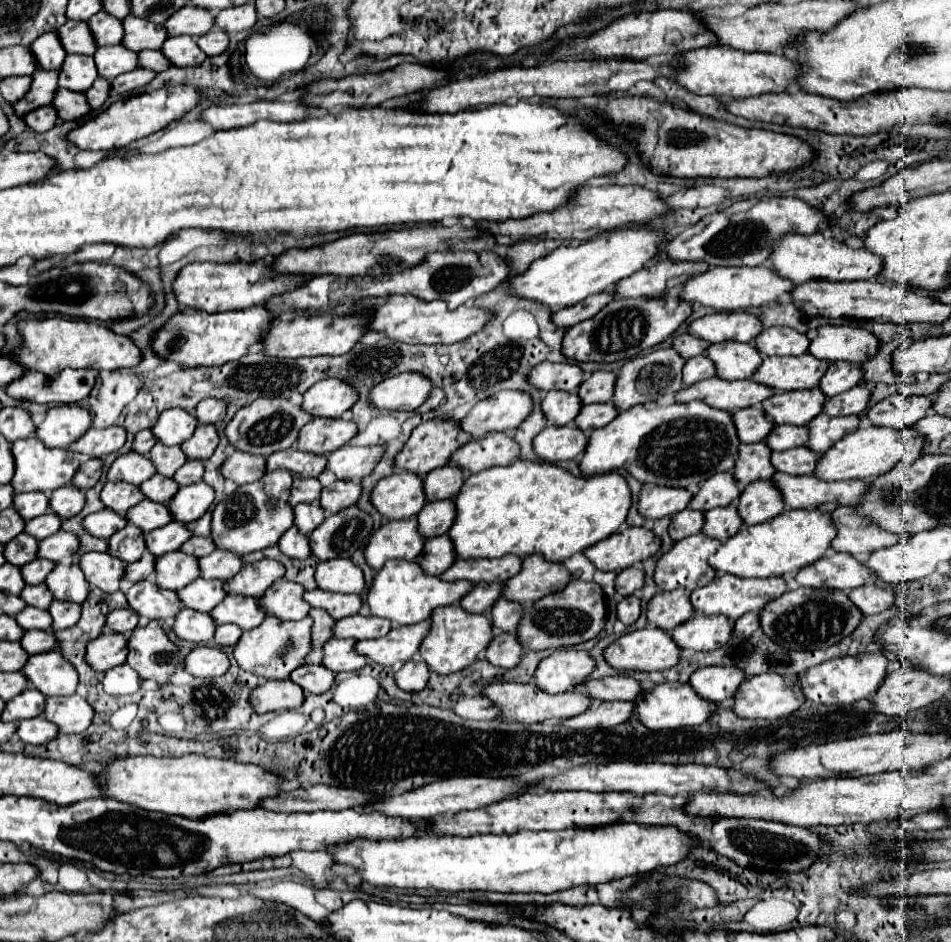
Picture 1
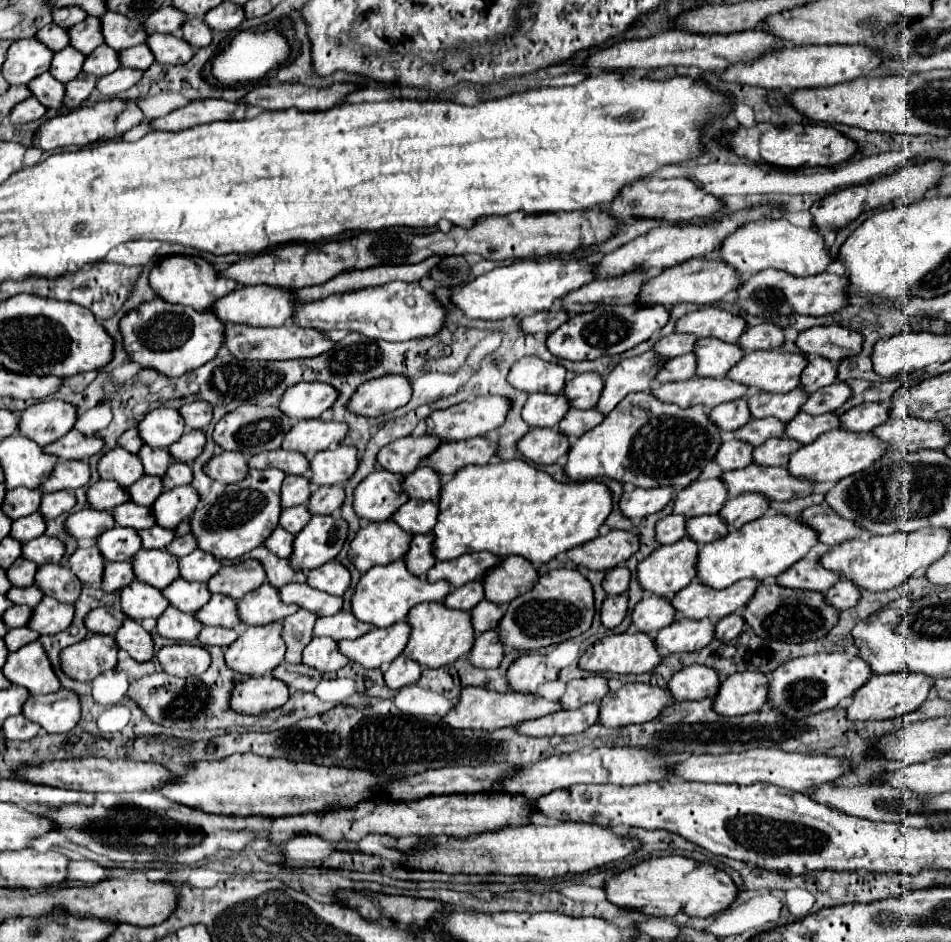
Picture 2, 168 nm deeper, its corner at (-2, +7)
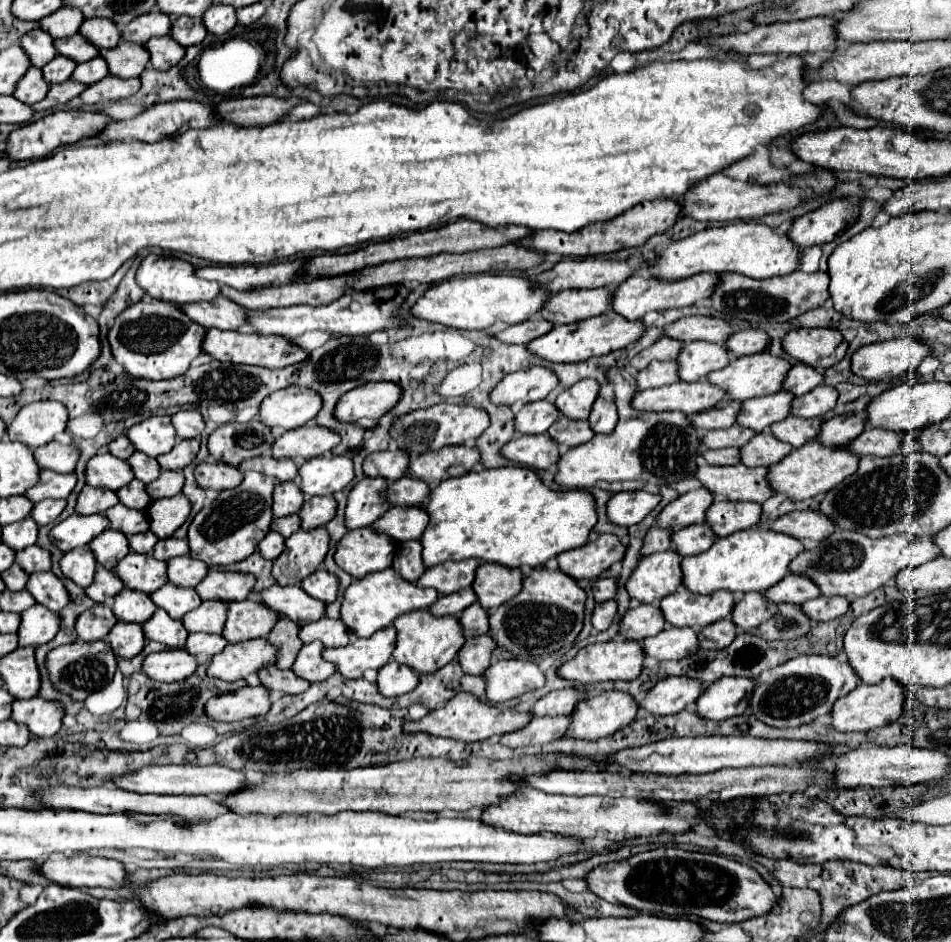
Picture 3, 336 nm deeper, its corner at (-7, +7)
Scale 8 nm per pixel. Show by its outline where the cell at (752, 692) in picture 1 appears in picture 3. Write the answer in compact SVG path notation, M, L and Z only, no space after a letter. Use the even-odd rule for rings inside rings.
M719 678L709 684L695 700L695 712L715 722L741 714L749 704L753 682L747 678Z

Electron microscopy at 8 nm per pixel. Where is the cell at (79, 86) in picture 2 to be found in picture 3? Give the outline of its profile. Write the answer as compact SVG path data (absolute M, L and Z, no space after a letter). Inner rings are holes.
M67 80L63 84L53 84L45 96L43 102L37 104L37 108L57 108L57 106L63 106L67 104L71 98L79 96L79 92L85 90L85 86L81 86L79 82L73 82L73 80Z

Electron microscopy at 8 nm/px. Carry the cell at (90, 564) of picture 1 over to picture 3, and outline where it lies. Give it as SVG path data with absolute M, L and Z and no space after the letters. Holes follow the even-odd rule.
M87 546L71 550L71 552L63 554L63 558L59 560L59 568L61 568L63 576L73 580L81 588L87 588L93 582L95 566L97 566L97 562Z

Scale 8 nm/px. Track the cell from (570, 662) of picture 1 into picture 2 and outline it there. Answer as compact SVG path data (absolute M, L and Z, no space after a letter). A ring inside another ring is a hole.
M524 654L508 668L510 688L518 692L536 694L544 682L558 678L558 670L550 670L546 664L546 656L542 654Z

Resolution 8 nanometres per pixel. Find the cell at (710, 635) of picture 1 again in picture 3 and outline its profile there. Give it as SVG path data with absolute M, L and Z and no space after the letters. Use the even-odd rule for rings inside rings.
M669 626L657 636L643 638L641 648L645 656L653 656L659 662L661 660L681 660L693 654L693 650L697 650L697 634L695 630L689 630L689 628Z

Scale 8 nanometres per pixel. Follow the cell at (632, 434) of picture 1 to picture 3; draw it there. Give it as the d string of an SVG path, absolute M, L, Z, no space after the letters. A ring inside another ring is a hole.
M609 368L605 378L607 378L609 384L613 384L615 402L617 402L617 408L619 408L619 424L617 424L615 432L609 434L609 436L597 434L589 442L581 444L581 446L575 446L575 448L569 448L557 462L555 482L561 488L569 488L569 490L603 488L603 490L615 494L615 492L623 492L623 490L639 490L643 486L663 486L663 484L669 484L669 482L675 482L675 480L691 478L693 470L697 468L695 458L699 456L701 438L699 438L697 430L693 430L689 418L683 412L647 412L647 414L639 414L637 410L633 410L629 406L629 398L633 398L633 394L637 392L635 378L631 378L625 368Z

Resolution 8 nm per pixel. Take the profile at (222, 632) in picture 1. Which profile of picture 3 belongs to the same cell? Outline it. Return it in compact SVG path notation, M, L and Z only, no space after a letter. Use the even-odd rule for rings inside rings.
M189 634L187 642L185 642L185 650L189 650L189 654L197 656L197 654L219 654L223 648L227 646L227 642L219 636L219 634Z

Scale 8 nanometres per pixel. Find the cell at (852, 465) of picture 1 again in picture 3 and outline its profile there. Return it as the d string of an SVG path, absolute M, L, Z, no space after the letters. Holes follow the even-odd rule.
M807 442L801 448L791 450L781 462L769 466L767 482L775 494L783 494L793 502L807 500L819 494L827 494L833 490L839 482L843 482L847 476L851 476L859 466L859 458L853 458L849 450L845 448L823 448L817 446L817 442Z

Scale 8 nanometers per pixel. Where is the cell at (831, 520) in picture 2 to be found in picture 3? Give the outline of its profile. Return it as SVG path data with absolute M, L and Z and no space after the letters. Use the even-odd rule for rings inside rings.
M803 510L803 512L791 512L785 516L779 516L771 524L771 530L789 534L797 540L819 542L821 538L827 538L835 530L835 526L823 514L819 514L815 510Z

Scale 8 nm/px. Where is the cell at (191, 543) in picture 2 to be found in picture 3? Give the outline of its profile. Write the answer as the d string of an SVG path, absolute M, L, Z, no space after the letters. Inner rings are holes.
M177 538L159 540L157 546L153 548L153 558L157 560L169 560L169 558L183 556L183 554L189 554L189 546L185 540L177 540Z

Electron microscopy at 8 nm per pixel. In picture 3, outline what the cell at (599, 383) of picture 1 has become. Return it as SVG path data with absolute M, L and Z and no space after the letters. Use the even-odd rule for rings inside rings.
M581 380L581 382L565 388L557 396L555 406L557 406L559 414L563 414L565 418L587 420L591 406L597 398L597 392L599 392L599 384L595 380Z

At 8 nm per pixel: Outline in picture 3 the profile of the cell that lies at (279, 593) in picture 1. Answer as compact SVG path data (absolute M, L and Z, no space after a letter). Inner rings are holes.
M241 600L227 604L227 622L221 636L229 644L265 638L277 622L277 614L269 614L263 606L257 606L257 600Z

